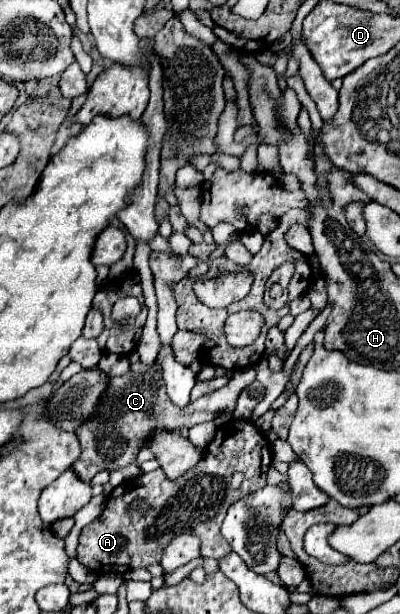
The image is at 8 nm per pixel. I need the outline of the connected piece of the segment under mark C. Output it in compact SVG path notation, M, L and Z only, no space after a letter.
M132 362L130 372L126 376L108 378L108 386L100 396L94 414L88 420L84 420L84 424L80 424L76 430L82 454L72 464L72 468L82 482L90 484L90 480L102 470L120 470L125 480L136 478L141 474L141 468L136 462L138 452L148 444L150 436L158 430L158 426L170 432L180 432L182 428L192 428L196 424L214 420L220 410L226 410L230 406L234 408L240 392L256 380L256 370L250 366L234 372L228 386L220 388L220 392L214 392L210 396L202 396L188 408L178 408L176 404L172 404L160 380L162 372L158 368L158 362Z

